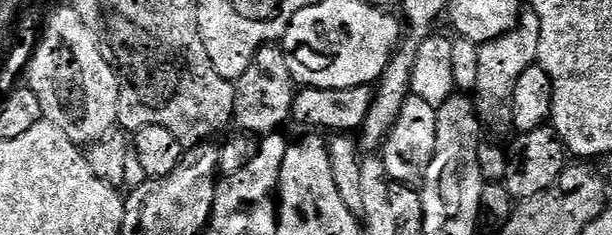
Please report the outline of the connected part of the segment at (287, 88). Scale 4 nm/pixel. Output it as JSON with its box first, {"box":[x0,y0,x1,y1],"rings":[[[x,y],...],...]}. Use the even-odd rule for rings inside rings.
{"box":[232,44,298,136],"rings":[[[269,44],[262,47],[252,57],[246,72],[234,85],[236,95],[232,117],[243,133],[253,136],[275,134],[284,121],[292,118],[292,105],[298,86],[292,80],[290,64],[286,64],[286,56],[279,45]]]}

